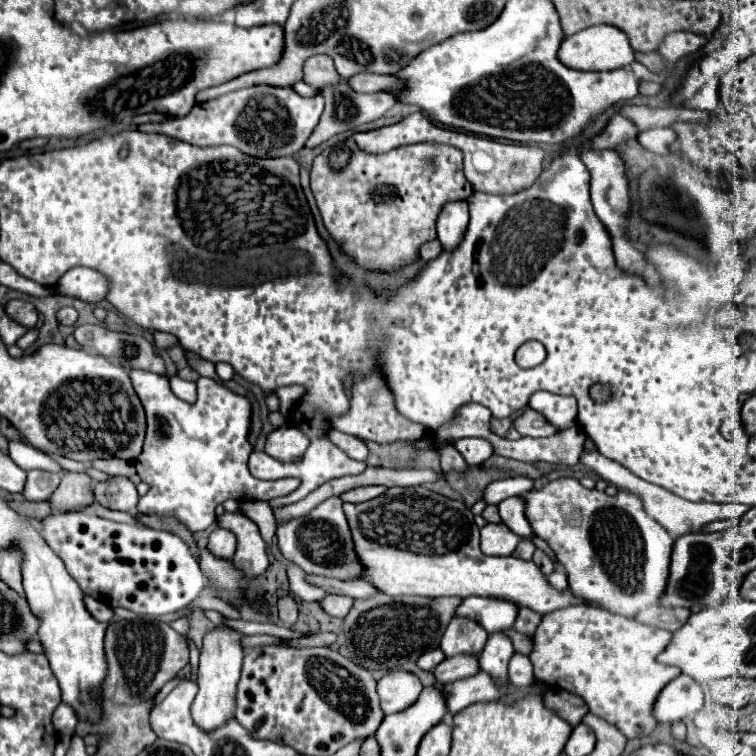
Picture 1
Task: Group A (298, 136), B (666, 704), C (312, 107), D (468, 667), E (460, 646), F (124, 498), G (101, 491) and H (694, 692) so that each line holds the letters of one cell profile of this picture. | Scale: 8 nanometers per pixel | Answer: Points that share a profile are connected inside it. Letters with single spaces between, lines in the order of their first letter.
A C
B H
D
E
F G

